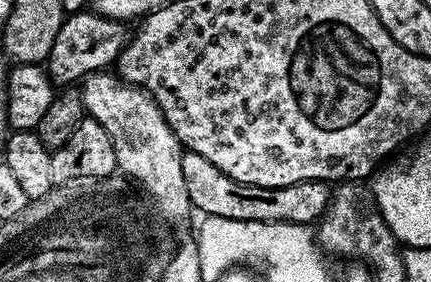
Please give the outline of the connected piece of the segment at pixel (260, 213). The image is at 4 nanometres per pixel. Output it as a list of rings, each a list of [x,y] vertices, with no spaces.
[[[183,152],[181,162],[191,206],[197,212],[202,211],[202,215],[206,217],[232,218],[240,222],[286,221],[310,225],[321,218],[330,204],[332,191],[327,182],[305,181],[282,188],[256,187],[236,183],[208,159],[192,152]]]

